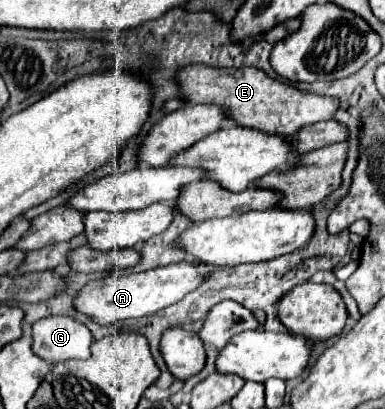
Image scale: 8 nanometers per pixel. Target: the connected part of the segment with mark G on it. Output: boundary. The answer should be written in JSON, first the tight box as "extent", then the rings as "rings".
{"extent":[32,315,92,363],"rings":[[[68,315],[44,317],[32,325],[32,351],[50,363],[90,357],[92,339],[90,329]]]}

